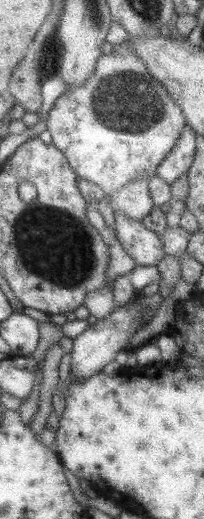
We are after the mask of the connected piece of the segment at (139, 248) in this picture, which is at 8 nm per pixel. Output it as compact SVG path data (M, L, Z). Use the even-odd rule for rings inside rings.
M113 210L114 234L134 264L154 266L165 256L161 237L148 230L141 221L132 220Z

